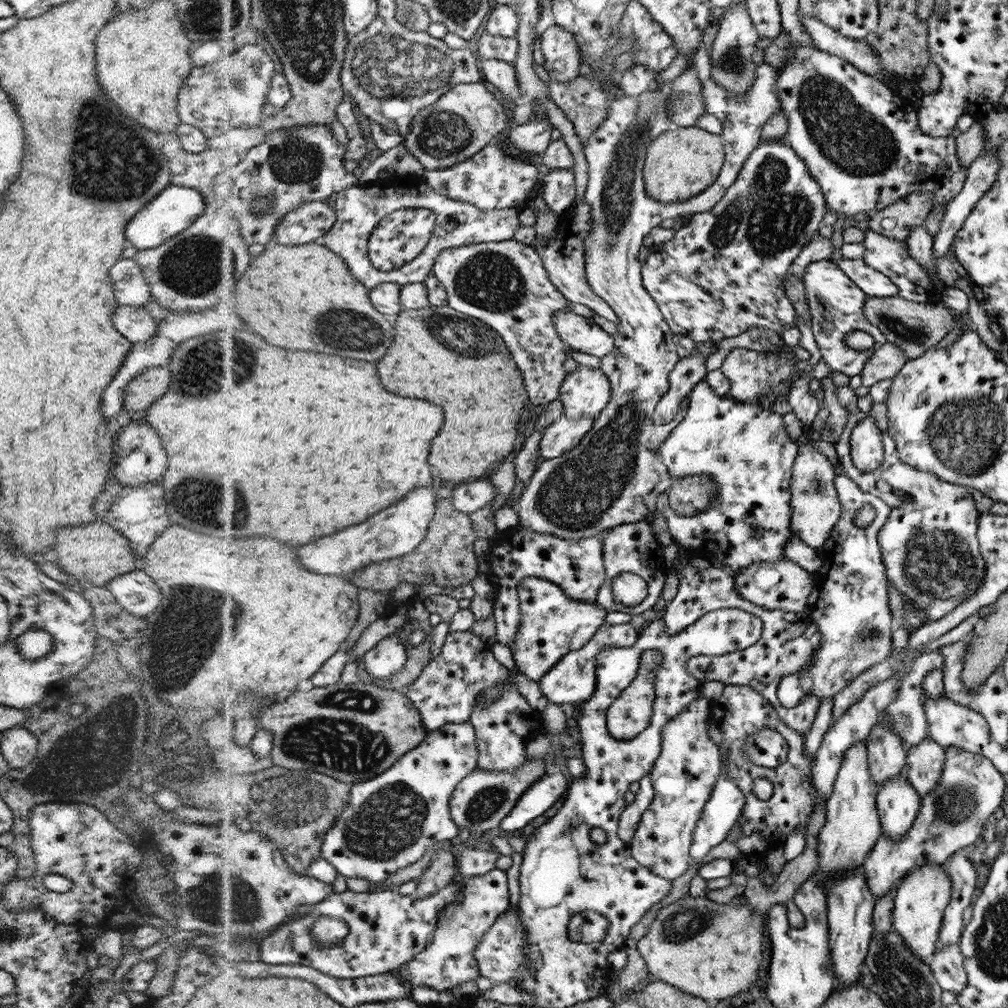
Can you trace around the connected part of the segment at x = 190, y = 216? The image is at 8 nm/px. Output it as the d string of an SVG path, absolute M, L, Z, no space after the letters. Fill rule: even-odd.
M176 184L166 186L142 210L128 222L125 228L129 245L137 250L148 250L162 246L169 238L186 230L200 215L203 214L206 203L199 190L186 188Z

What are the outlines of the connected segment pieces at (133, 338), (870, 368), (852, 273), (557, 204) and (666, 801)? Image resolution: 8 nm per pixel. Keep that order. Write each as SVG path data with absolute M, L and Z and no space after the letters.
M117 305L112 322L116 330L132 344L150 342L157 335L159 326L142 306Z
M887 341L866 361L864 372L860 373L862 386L872 386L880 380L896 377L908 359L898 346Z
M838 259L835 263L868 296L892 297L898 294L898 287L879 270L866 264L864 259Z
M556 169L542 173L540 195L553 214L564 215L573 207L576 196L574 174L569 169Z
M701 696L664 726L661 754L649 772L655 797L628 844L642 866L669 881L680 878L688 869L688 848L692 848L693 833L723 766L721 749L709 735L713 711L712 700Z

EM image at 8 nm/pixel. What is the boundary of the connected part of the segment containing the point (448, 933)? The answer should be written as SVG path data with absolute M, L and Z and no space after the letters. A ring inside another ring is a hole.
M492 870L480 876L465 879L464 898L456 906L450 906L442 916L441 925L432 944L414 962L399 970L405 980L413 986L432 986L436 990L449 990L476 979L480 972L477 968L476 948L482 937L496 924L502 914L509 909L508 877L506 871Z

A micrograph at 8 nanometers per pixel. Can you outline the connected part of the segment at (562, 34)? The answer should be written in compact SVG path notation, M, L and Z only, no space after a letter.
M556 24L548 27L541 34L539 46L544 55L543 68L553 79L570 83L579 76L581 52L568 29Z

